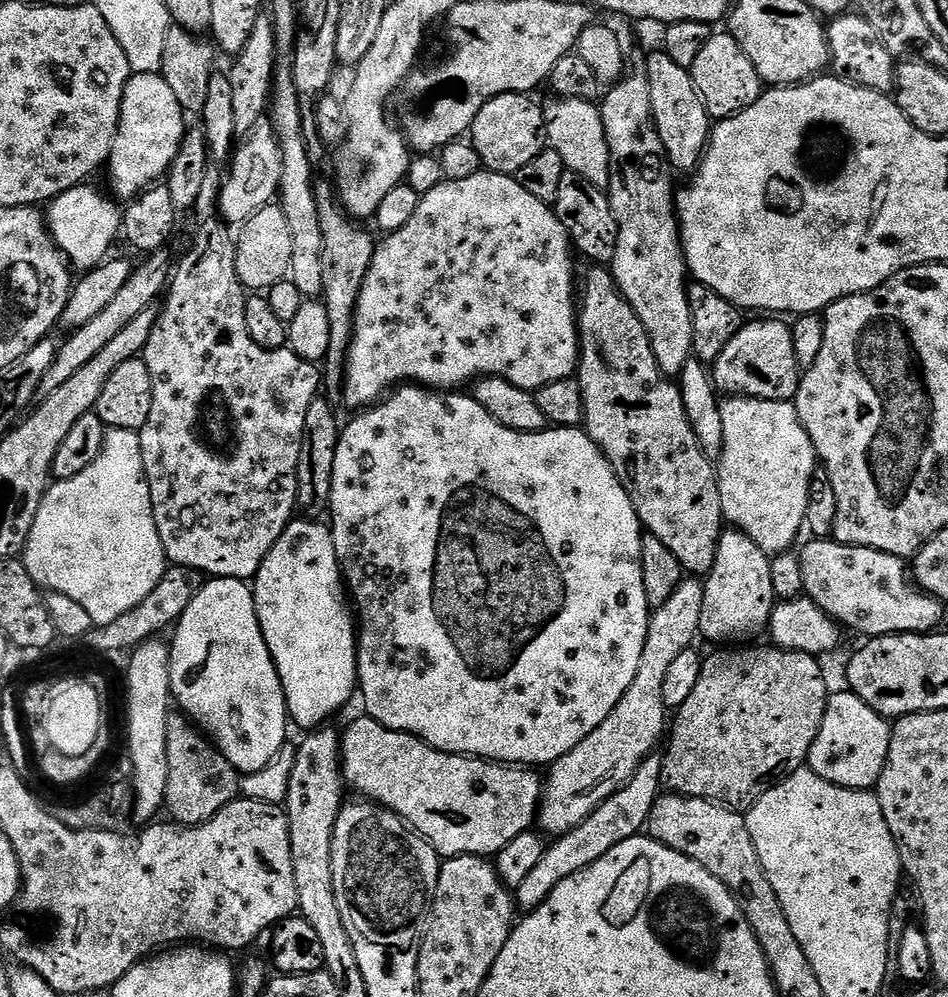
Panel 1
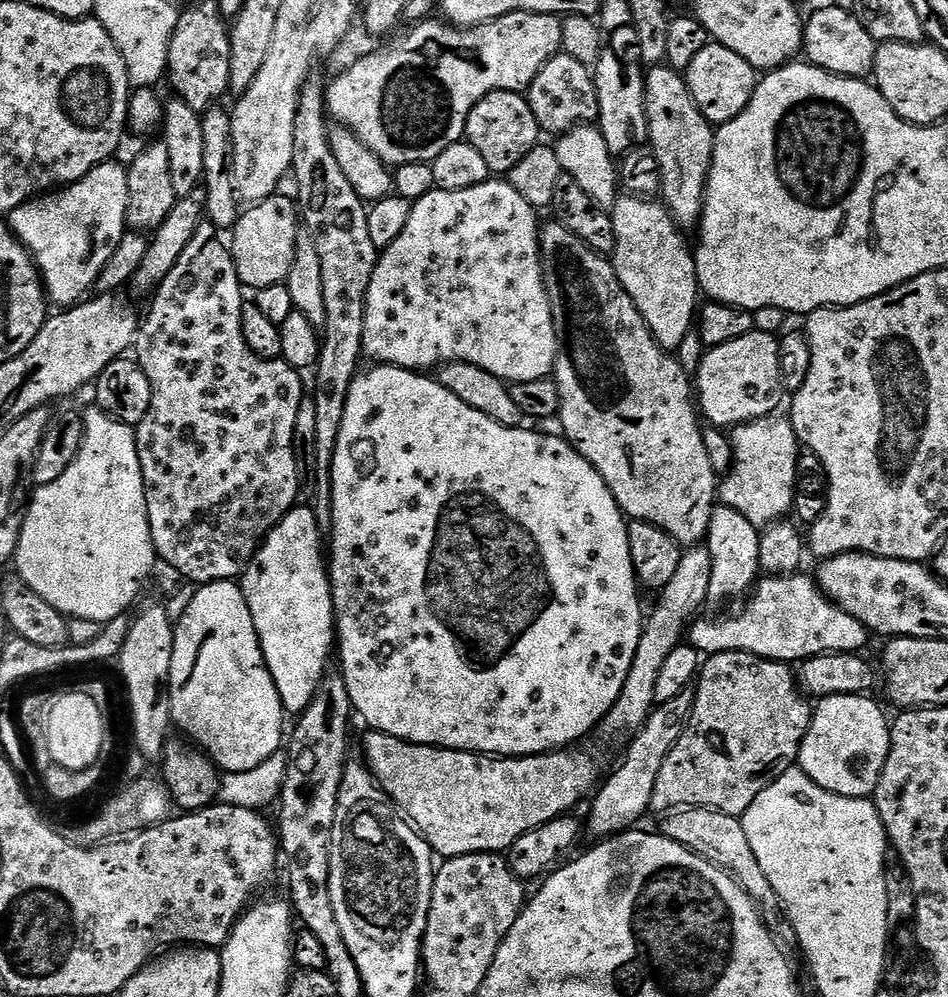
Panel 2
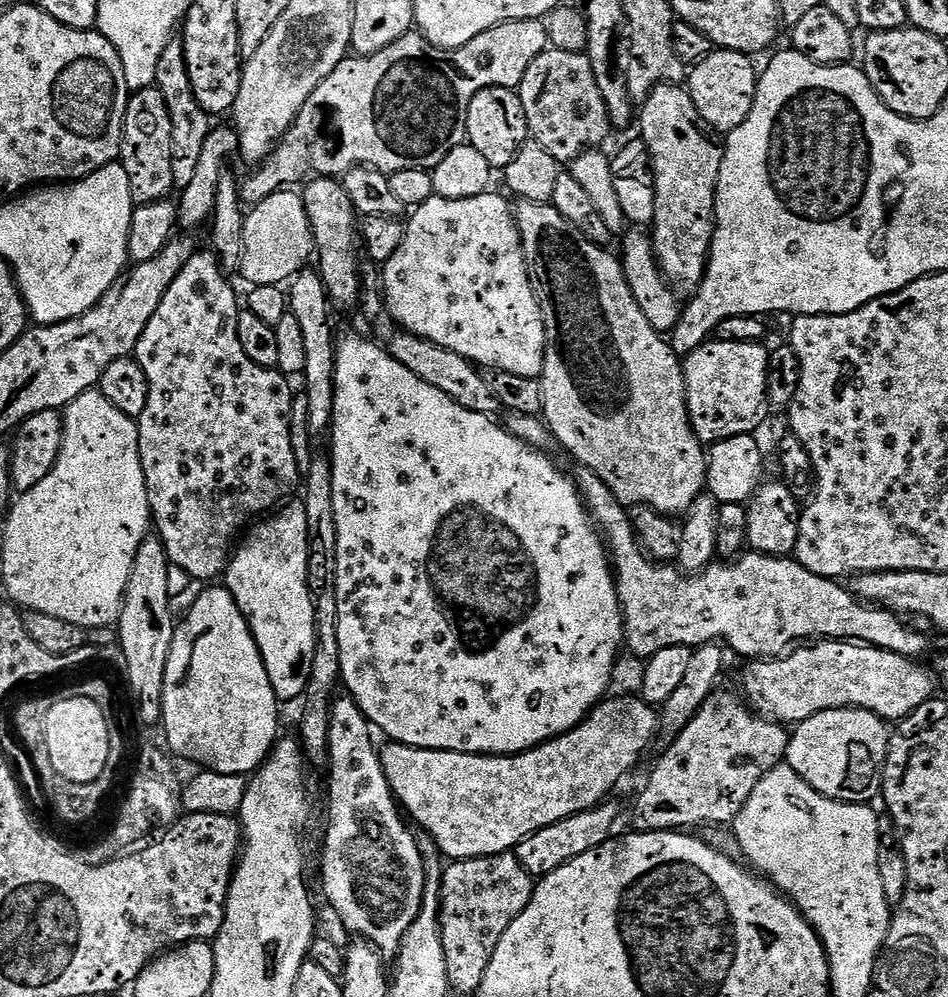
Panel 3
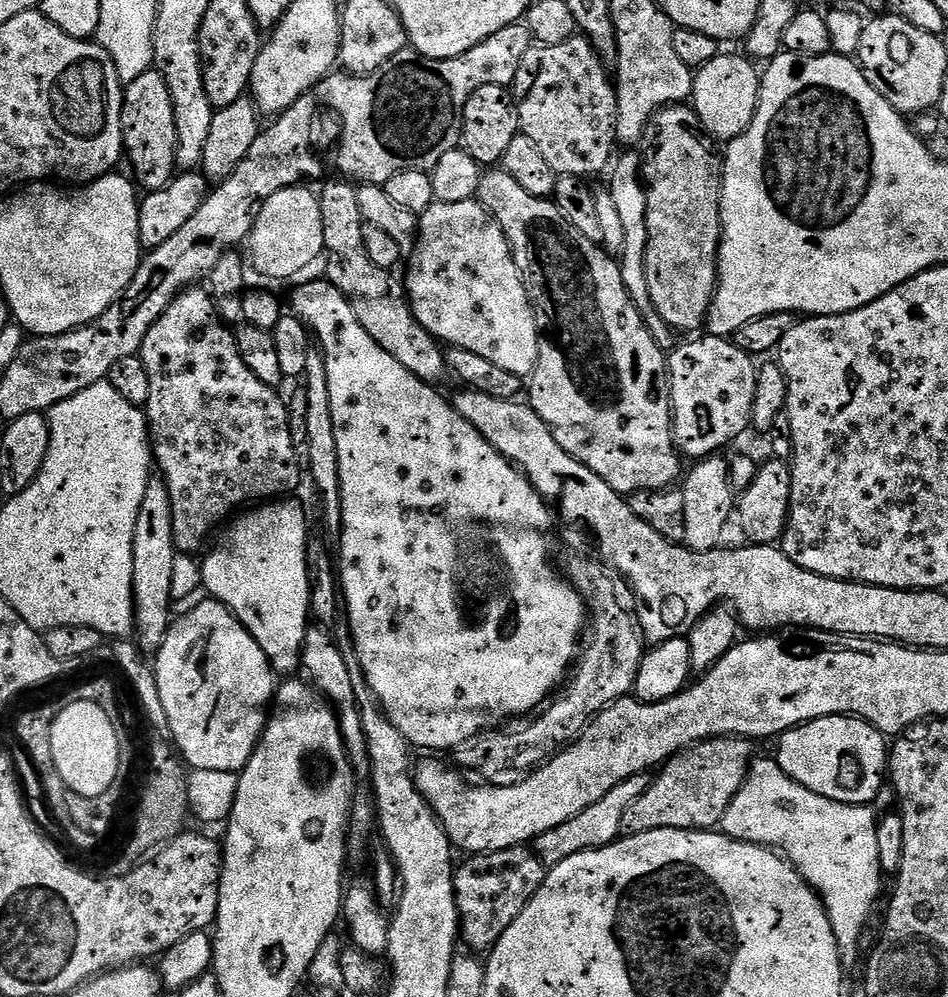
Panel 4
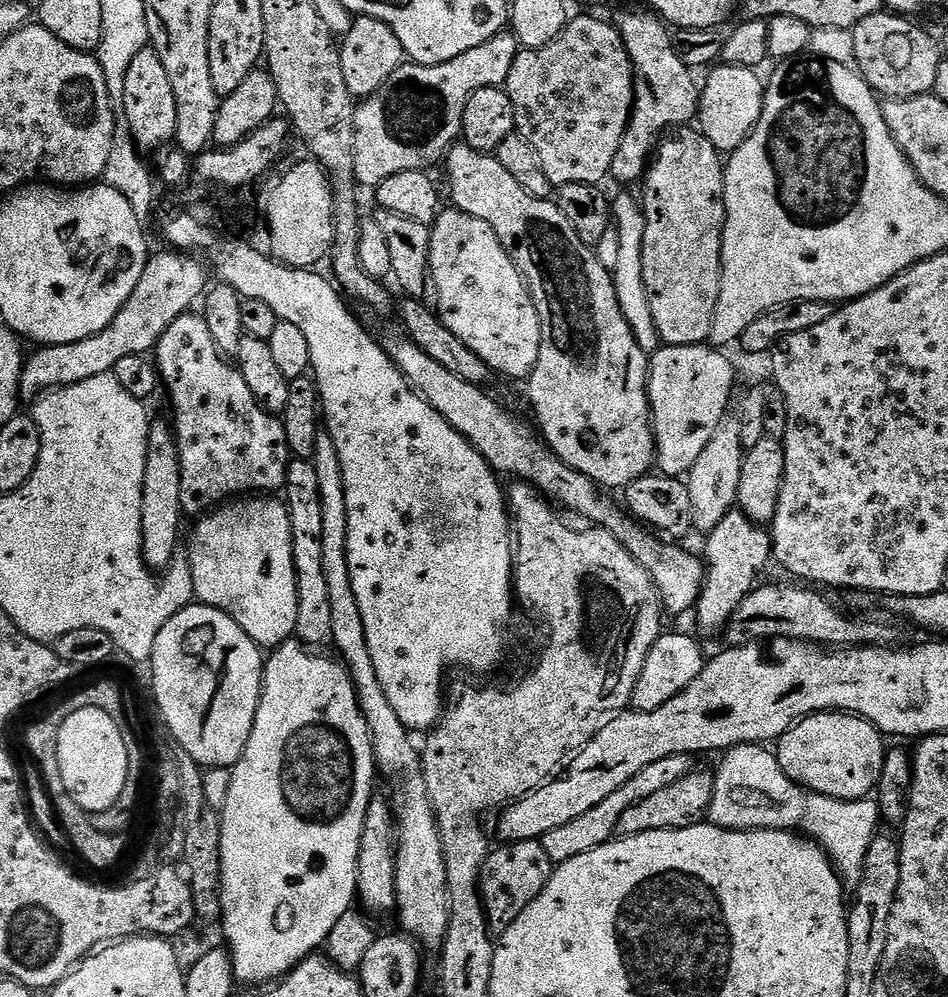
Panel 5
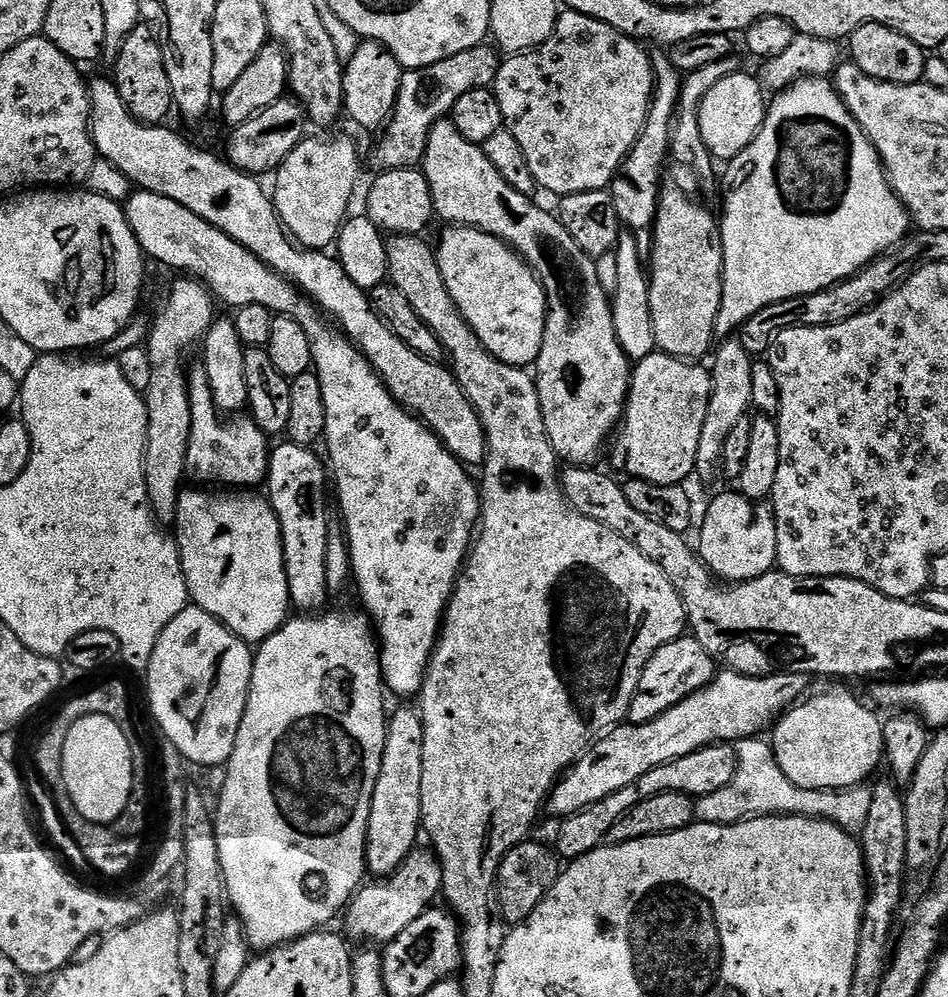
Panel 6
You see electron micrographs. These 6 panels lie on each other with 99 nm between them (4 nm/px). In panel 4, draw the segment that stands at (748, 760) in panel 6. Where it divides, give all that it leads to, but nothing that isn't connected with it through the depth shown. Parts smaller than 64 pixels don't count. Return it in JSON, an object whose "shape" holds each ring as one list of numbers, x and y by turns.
{"shape":[[768,758,757,759,753,763,742,790,734,794,734,802,730,802,726,814,719,822,724,835,732,840,771,848,798,869,800,876,824,901,824,909,828,912,843,963,848,966,856,960,864,927,867,926,868,919,872,916,872,907,880,896,882,873,878,862,878,816,872,810,863,804,843,804,830,798,822,798,822,794,814,794,814,790,794,782,794,778,781,770,775,759]]}

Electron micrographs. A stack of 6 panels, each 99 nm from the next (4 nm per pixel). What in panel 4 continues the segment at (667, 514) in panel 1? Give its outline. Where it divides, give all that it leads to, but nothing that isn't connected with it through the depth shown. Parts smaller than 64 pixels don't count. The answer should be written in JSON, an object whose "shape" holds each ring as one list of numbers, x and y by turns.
{"shape":[[488,170,481,175,478,199,485,210,496,217,496,221,502,226,512,247,512,257,528,291,532,309,536,311,536,325,540,331,540,353,526,388,527,403,531,404,538,418,546,422,550,434,554,434,554,442,558,442,558,446,562,446,566,454,578,458,582,466,590,466,590,470,594,470,594,474,598,474,602,482,610,482,610,486,614,486,616,492,631,494,642,490,673,487,682,476,682,468,680,472,682,456,676,447,676,440,672,437,672,391,668,389,668,356,661,344,654,340,653,334,643,321,642,314,639,313,638,306,631,300,622,280,619,263,609,256,597,241,586,238,586,234,578,234,578,230,574,230,574,226,570,226,570,222,562,218,562,210,558,210,558,206,551,199,522,190,522,186,518,186,518,182,514,182,514,178,510,178,510,174,502,170]]}

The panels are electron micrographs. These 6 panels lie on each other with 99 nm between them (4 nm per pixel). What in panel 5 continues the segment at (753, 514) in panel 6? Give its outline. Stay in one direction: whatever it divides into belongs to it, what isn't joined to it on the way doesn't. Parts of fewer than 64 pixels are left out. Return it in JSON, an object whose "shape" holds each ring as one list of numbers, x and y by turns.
{"shape":[[733,510,726,514,726,518,722,518,722,522,718,522,718,526,714,526,712,532,707,533,705,540,708,541,704,544,704,552,702,551,702,559,706,565,704,589,700,591,700,599,696,601,694,617,696,616,696,624,702,631,723,633,740,604,757,587,759,580,756,579,759,578,760,571,767,566,768,560,770,564,773,559,772,537,761,525,746,518,743,512]]}

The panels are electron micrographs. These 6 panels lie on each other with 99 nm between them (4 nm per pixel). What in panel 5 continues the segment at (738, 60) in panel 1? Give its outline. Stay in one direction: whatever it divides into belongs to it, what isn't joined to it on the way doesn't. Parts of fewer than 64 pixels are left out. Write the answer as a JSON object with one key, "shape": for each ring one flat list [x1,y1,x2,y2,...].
{"shape":[[726,63,713,67,708,74,708,81,705,84,703,81,700,93,698,128,722,154,731,154,738,146,742,146,742,142,746,142,754,130,762,114,766,84,763,79,756,77,753,69]]}

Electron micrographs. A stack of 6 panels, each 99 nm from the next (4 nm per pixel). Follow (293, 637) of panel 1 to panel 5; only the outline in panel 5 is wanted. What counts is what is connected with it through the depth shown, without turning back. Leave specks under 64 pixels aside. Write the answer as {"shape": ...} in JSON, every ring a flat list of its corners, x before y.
{"shape":[[244,498,239,502,228,502,223,506,217,507,211,514,205,514,195,521,196,524,192,528,192,533,187,533,186,544,188,540,188,568,192,571,192,581,190,581,190,587,194,593,195,599,201,604,210,606,211,608,217,608,223,612,228,613,229,616,234,617,238,622,238,626,242,626,242,630,248,635,255,644,260,645,261,649,264,650,275,650,280,647,281,644,289,643,293,639,296,631,296,623,298,622,298,594,296,590,296,575,294,574,294,546,292,545,292,531,290,530,290,514,288,513,288,505,284,503,283,499,280,498]]}

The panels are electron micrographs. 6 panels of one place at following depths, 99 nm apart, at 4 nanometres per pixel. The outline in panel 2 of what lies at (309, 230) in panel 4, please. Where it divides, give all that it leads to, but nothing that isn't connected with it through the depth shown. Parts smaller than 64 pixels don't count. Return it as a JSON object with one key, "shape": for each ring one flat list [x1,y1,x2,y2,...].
{"shape":[[277,194,260,204,241,211,235,228,231,229,230,247,241,285,248,290,285,283,294,262,296,240,302,231,302,217,298,204,291,195]]}

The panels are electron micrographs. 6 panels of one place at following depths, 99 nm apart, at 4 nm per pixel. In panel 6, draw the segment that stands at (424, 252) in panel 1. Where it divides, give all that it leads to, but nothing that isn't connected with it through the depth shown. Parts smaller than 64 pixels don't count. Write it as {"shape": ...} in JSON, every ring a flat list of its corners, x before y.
{"shape":[[448,226,440,236,440,244,435,245,436,265,442,270,442,282,446,282,446,290,450,290,450,298,454,298,454,306,466,318,470,330,478,334,478,342,494,354,502,362,510,366,528,368,535,365,538,354,542,350,542,338,546,330,546,314,548,299,544,293,542,282,532,273,529,266,514,248,509,248,496,236,486,234,480,228]]}

